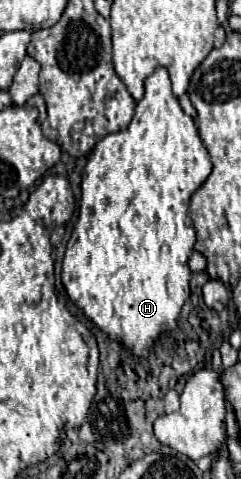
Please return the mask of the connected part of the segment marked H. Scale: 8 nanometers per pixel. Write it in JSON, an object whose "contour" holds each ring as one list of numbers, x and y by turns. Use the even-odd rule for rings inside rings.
{"contour":[[158,68,148,80,146,80,146,94,144,98,136,104,136,114,130,122,130,126,122,132,116,134,108,134,106,138,102,138,92,154,88,156,88,164,84,168,84,176,82,176,82,198,80,198,80,216,78,222,74,226,74,232,66,244,66,254,64,254,64,266,62,266,62,284,68,292,68,298,72,300,74,306,78,306,84,316,98,326,102,332,108,334,108,338,112,338,114,342,120,342,128,348,128,352,132,352,138,358,148,358,150,350,154,348,154,342,160,338,160,334,170,332,176,328,180,312,184,302,190,298,190,268,188,268,188,260,190,254,194,252,194,242,196,242,196,234,194,234,194,226,192,220,188,216,188,204,190,204,190,196,204,184,204,180,210,176,212,172,212,162,210,156,198,136,198,128,194,124,194,120,190,116,186,116,180,108,178,98,174,98,172,88,170,88,170,78,168,72,164,68]]}

